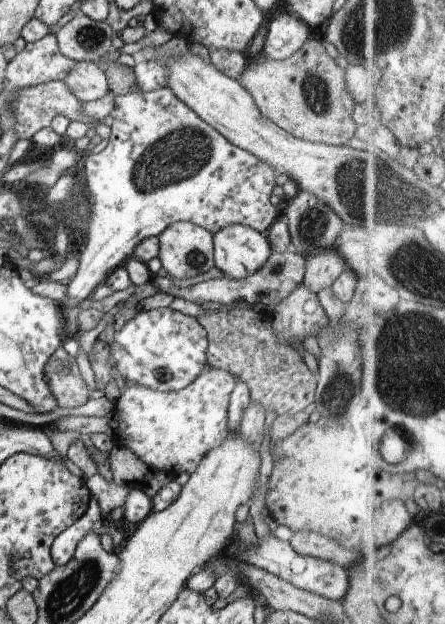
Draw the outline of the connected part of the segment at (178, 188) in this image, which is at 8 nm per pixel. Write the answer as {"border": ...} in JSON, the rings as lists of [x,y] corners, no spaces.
{"border":[[[169,88],[151,92],[129,92],[115,95],[115,106],[111,135],[107,147],[101,152],[92,152],[85,158],[85,178],[89,202],[91,202],[91,224],[87,232],[87,246],[79,257],[80,266],[67,286],[67,300],[60,302],[65,316],[64,332],[78,332],[77,316],[79,302],[106,283],[118,267],[125,266],[135,248],[147,238],[160,236],[169,226],[177,222],[191,222],[205,228],[211,235],[229,224],[251,226],[253,230],[266,234],[279,218],[280,213],[270,202],[280,172],[259,160],[255,154],[231,144],[191,111]]]}

